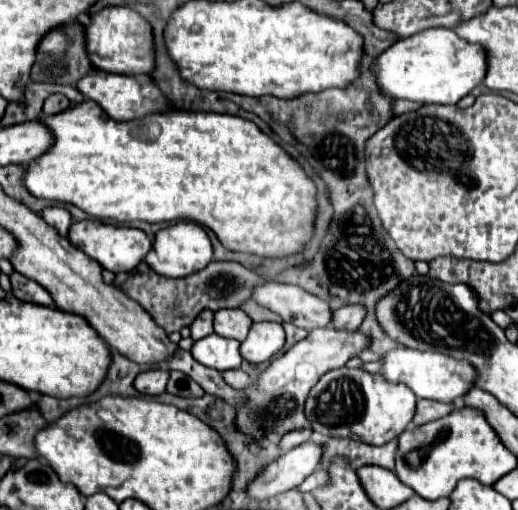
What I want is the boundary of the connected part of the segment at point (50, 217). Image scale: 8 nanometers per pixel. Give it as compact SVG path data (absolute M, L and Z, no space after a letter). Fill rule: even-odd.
M45 207L41 215L49 225L53 225L63 237L67 237L67 231L71 227L71 215L63 207Z

